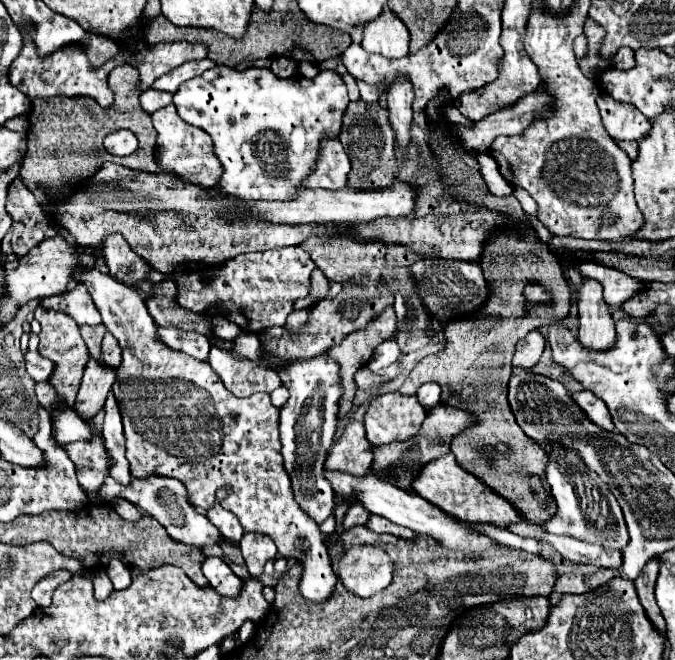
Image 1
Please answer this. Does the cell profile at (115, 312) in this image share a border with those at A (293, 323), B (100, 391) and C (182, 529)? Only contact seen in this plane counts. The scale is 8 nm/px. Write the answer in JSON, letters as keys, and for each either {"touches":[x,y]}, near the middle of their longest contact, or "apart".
{"A":"apart","B":{"touches":[115,379]},"C":{"touches":[174,478]}}

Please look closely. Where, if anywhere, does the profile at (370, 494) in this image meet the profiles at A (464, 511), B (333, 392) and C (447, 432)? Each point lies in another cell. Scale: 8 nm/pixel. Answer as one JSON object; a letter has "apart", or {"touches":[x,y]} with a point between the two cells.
{"A":{"touches":[438,506]},"B":{"touches":[328,480]},"C":{"touches":[391,483]}}

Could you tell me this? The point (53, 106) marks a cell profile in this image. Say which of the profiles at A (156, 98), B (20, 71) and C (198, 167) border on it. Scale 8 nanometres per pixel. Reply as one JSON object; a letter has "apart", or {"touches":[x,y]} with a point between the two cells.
{"A":{"touches":[141,106]},"B":{"touches":[88,95]},"C":{"touches":[154,144]}}

